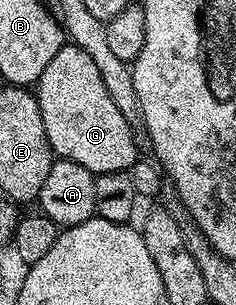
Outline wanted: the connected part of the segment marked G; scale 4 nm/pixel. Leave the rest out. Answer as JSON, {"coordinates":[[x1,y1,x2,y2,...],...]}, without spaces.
{"coordinates":[[72,44,62,46,51,64,43,68,39,80,35,83,35,93,39,112,43,116,43,128,47,132,47,140,51,144,57,158,66,158,75,164,83,164,94,176,120,170,132,171,139,161,139,151,133,139,133,130,123,120,123,112,115,108,115,100,111,100,107,87,103,85,103,76,99,76,99,68,95,68,95,60,83,52,83,48]]}

